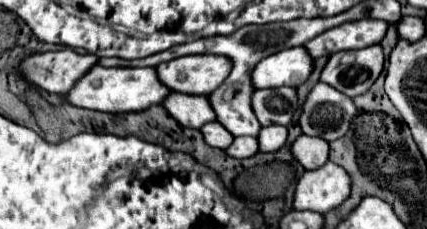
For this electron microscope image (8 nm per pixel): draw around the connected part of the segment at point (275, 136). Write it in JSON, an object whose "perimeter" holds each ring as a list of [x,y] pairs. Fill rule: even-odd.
{"perimeter":[[[267,126],[259,132],[259,150],[261,152],[277,152],[287,142],[287,128],[285,126]]]}

